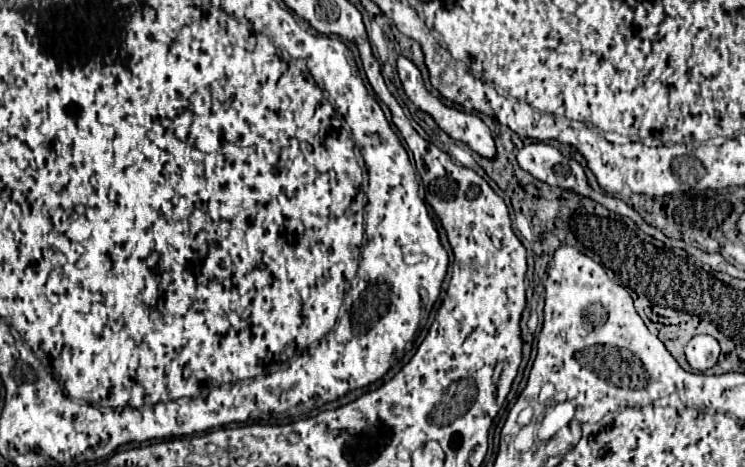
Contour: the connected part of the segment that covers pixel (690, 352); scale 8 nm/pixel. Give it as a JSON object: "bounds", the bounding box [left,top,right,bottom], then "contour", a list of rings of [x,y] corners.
{"bounds":[685,335,721,371],"contour":[[[697,335],[697,337],[693,337],[689,341],[687,349],[685,349],[687,361],[689,361],[689,365],[695,371],[707,371],[707,369],[711,369],[717,363],[719,353],[721,353],[719,341],[715,337],[709,337],[709,335]]]}

